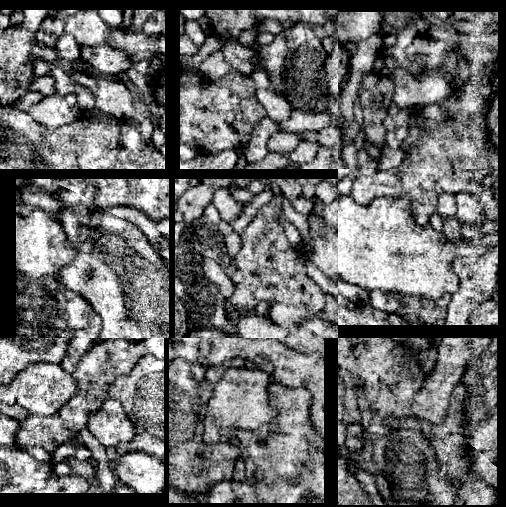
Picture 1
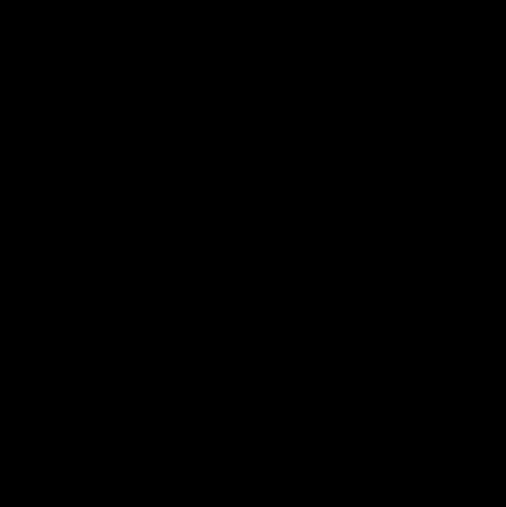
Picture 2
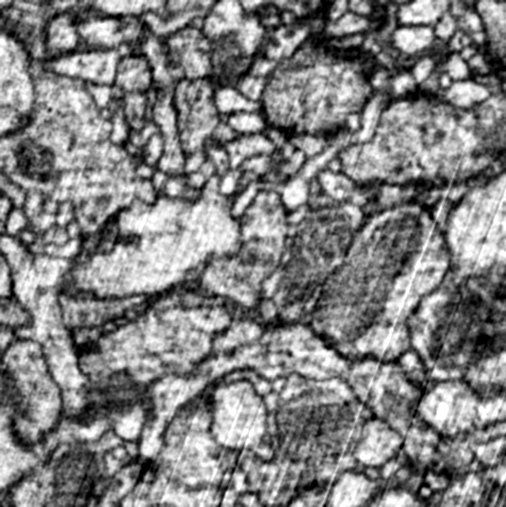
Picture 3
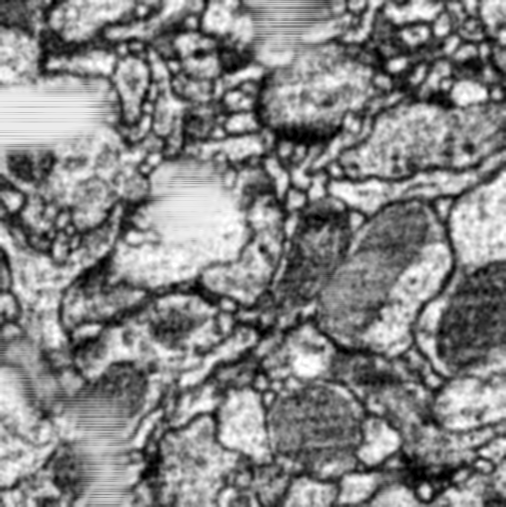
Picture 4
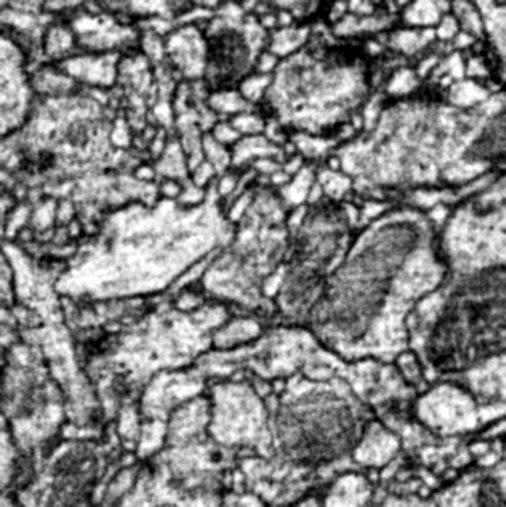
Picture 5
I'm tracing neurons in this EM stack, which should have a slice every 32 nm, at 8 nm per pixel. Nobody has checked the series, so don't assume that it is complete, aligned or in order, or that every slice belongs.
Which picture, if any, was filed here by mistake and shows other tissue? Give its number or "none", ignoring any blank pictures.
none

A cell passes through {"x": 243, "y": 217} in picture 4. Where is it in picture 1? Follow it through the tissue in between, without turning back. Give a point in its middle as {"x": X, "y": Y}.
{"x": 376, "y": 246}

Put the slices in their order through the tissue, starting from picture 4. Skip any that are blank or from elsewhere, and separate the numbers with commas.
4, 3, 5, 1

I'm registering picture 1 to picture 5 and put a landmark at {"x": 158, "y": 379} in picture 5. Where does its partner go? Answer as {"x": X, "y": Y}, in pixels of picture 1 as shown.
{"x": 318, "y": 365}

